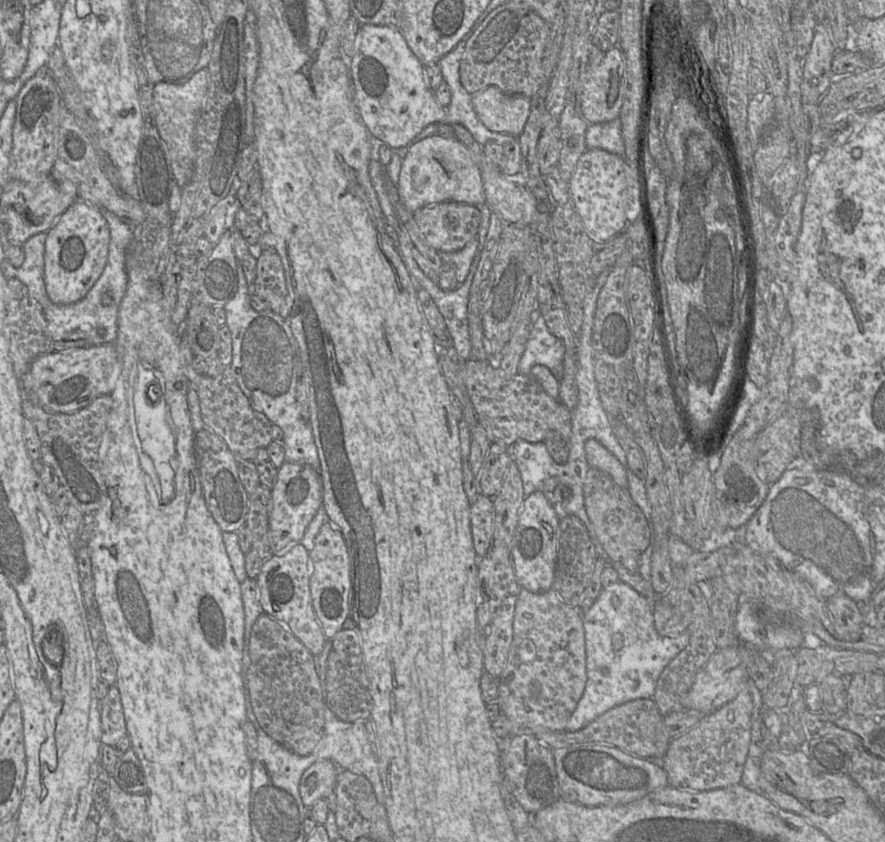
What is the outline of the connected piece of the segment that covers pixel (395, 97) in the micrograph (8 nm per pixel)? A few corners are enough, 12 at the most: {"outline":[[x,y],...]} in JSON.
{"outline":[[362,24],[358,115],[392,150],[446,108],[396,27]]}

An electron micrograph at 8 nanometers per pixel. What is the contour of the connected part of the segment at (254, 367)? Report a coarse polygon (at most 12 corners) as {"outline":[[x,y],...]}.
{"outline":[[239,261],[224,305],[229,368],[252,407],[282,429],[285,462],[320,472],[296,388],[288,321],[251,307]]}

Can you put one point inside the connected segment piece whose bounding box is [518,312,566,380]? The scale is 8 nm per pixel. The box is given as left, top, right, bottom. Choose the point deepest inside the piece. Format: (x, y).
(542, 347)

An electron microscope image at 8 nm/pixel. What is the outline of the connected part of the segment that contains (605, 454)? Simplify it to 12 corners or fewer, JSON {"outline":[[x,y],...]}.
{"outline":[[587,440],[589,467],[628,488],[626,468],[600,442]]}

